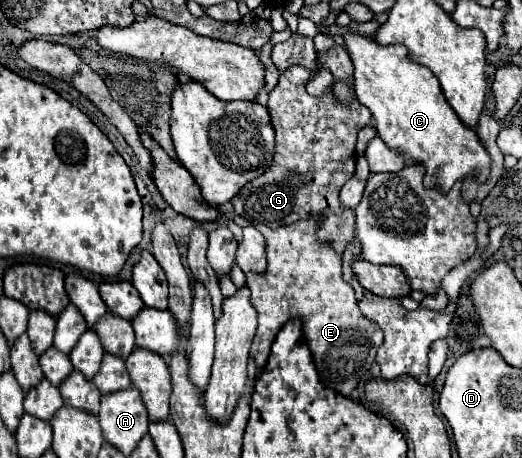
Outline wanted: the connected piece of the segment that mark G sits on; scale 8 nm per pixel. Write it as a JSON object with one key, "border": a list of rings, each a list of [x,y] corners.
{"border":[[[332,45],[328,51],[318,53],[316,63],[316,71],[308,71],[306,67],[288,67],[288,71],[280,75],[276,87],[268,93],[266,107],[276,131],[276,155],[264,175],[252,179],[252,183],[240,189],[240,195],[232,199],[232,205],[236,215],[248,219],[250,223],[252,219],[254,223],[264,223],[270,229],[324,215],[318,237],[342,247],[354,239],[356,213],[354,209],[344,207],[338,195],[342,185],[354,177],[356,135],[370,123],[372,115],[356,99],[350,103],[336,101],[332,87],[328,87],[322,97],[312,97],[306,91],[308,81],[314,79],[322,67],[332,73],[334,83],[352,81],[354,67],[342,45]]]}

